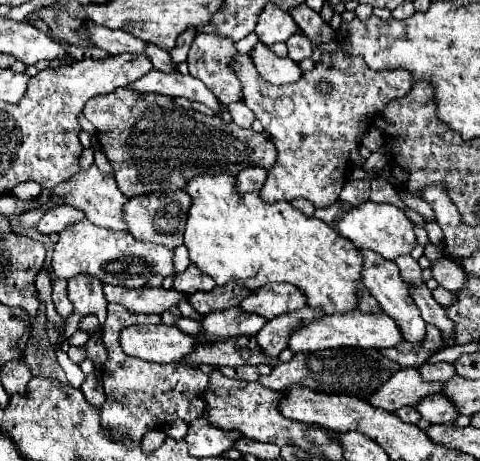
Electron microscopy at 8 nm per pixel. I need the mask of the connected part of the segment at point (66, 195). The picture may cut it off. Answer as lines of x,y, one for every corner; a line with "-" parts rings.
91,165
89,169
81,169
77,173
77,177
71,177
69,181
63,181
61,185
57,185
57,189
51,191
51,201
47,205
41,205
37,209
29,209
25,211
17,223
23,225
23,227
35,227
39,223
39,219
49,211
53,209
59,201
63,201
65,205
71,205
75,209
81,209
85,213
85,217
93,223
93,225
99,225
99,227
107,227
107,229
113,229
113,231
125,231
125,223
121,221
121,209
127,201
127,197
119,191
117,183
115,183
115,177
113,175
105,175
99,171
97,165

